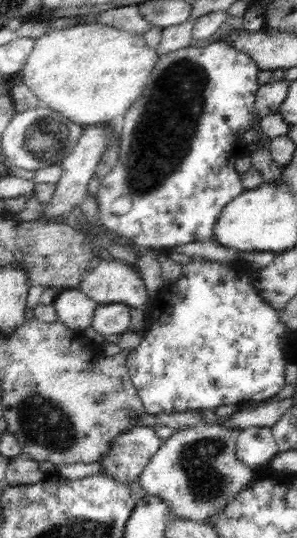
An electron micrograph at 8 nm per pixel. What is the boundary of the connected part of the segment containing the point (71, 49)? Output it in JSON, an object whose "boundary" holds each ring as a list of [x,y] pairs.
{"boundary":[[[91,23],[52,29],[34,42],[34,48],[22,68],[22,82],[34,91],[41,106],[61,113],[68,120],[84,126],[106,125],[121,121],[130,106],[138,100],[158,57],[156,49],[146,43],[143,35],[132,34],[115,26]]]}

